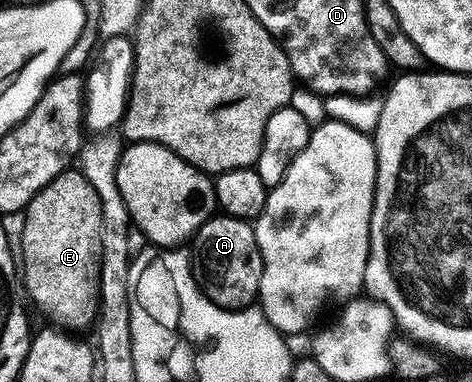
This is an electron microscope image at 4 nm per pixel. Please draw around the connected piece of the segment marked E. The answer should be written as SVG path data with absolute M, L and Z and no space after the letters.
M78 168L62 170L33 196L22 220L21 282L26 297L35 301L56 327L79 332L75 330L91 326L100 312L99 268L103 254L102 204L93 185Z

